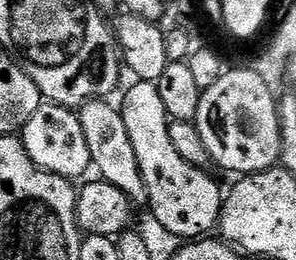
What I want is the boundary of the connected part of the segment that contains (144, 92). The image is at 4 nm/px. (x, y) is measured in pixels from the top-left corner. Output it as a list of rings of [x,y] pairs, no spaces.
[[[136,81],[135,86],[127,90],[123,98],[121,113],[125,120],[125,132],[129,132],[129,144],[133,144],[133,152],[141,170],[143,184],[147,189],[146,201],[151,202],[151,210],[155,218],[171,234],[183,238],[179,240],[199,240],[216,229],[219,224],[219,211],[223,208],[224,195],[219,194],[219,186],[206,173],[206,169],[189,164],[173,148],[173,140],[169,140],[169,119],[165,112],[165,104],[161,101],[161,94],[157,92],[155,83]]]

